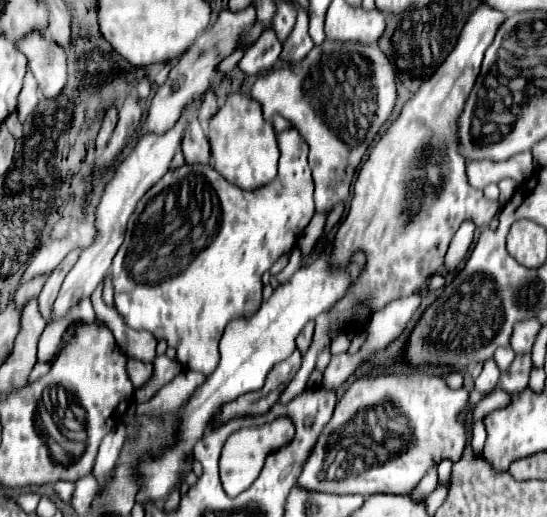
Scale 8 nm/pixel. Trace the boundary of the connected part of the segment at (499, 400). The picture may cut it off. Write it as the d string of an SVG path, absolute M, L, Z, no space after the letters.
M496 389L494 393L490 393L482 403L476 405L476 411L474 411L474 419L480 419L484 415L488 415L492 409L502 409L510 403L510 393L502 391L502 389Z

